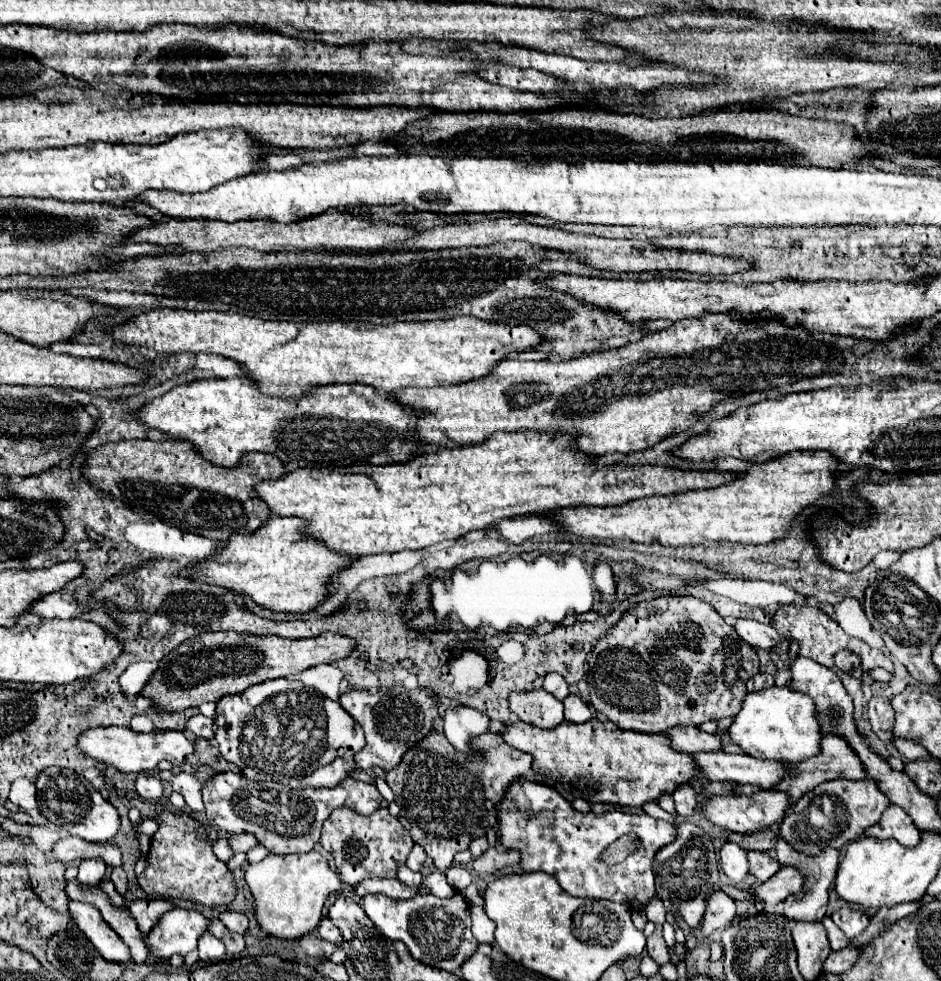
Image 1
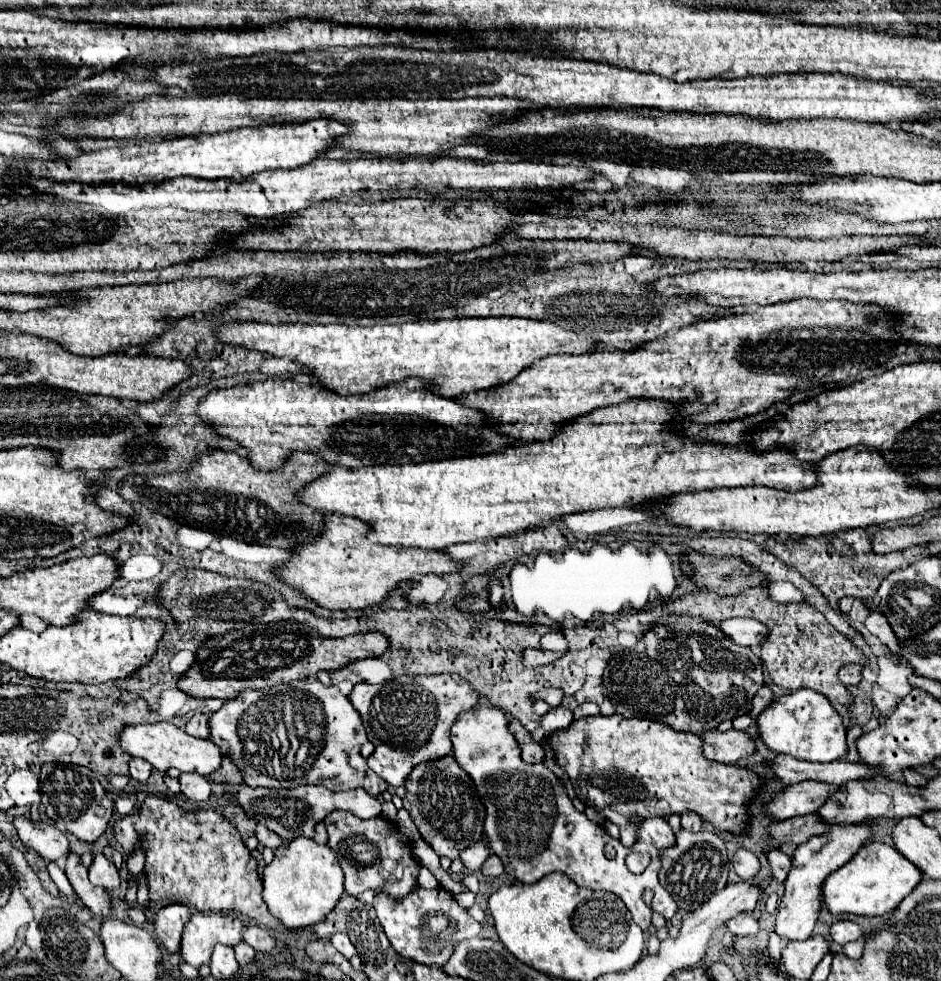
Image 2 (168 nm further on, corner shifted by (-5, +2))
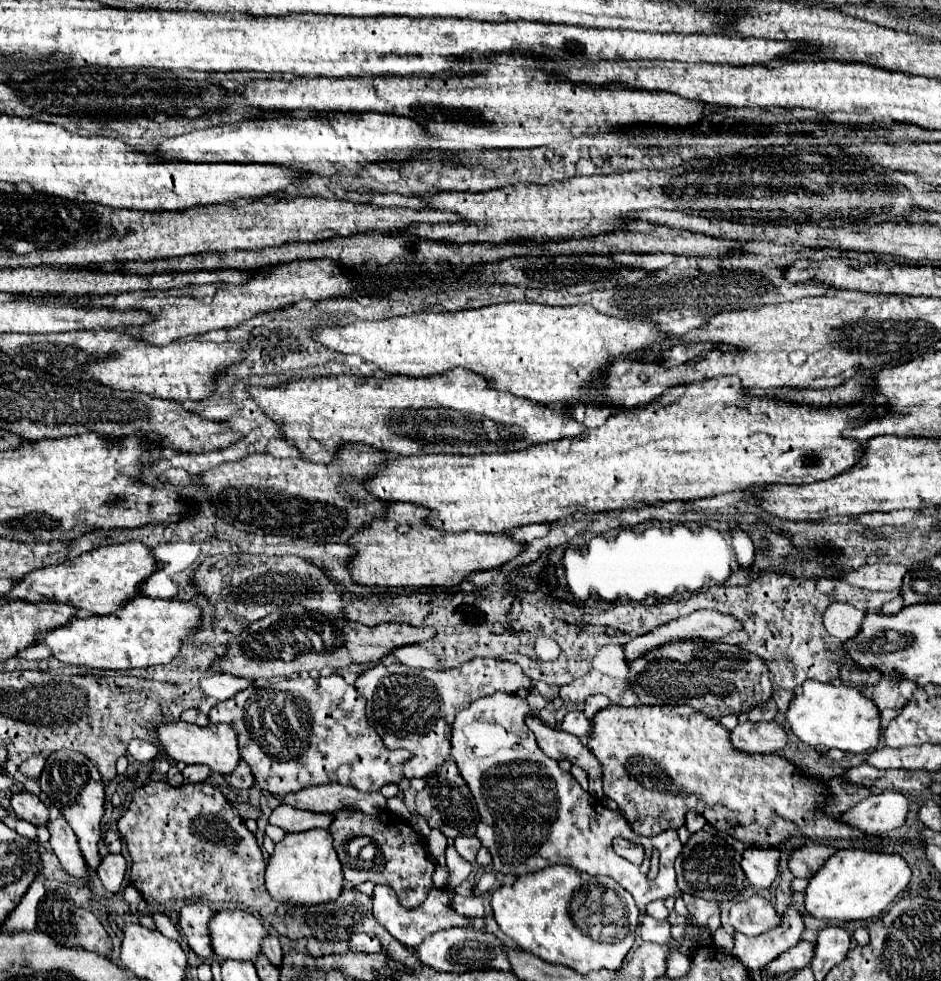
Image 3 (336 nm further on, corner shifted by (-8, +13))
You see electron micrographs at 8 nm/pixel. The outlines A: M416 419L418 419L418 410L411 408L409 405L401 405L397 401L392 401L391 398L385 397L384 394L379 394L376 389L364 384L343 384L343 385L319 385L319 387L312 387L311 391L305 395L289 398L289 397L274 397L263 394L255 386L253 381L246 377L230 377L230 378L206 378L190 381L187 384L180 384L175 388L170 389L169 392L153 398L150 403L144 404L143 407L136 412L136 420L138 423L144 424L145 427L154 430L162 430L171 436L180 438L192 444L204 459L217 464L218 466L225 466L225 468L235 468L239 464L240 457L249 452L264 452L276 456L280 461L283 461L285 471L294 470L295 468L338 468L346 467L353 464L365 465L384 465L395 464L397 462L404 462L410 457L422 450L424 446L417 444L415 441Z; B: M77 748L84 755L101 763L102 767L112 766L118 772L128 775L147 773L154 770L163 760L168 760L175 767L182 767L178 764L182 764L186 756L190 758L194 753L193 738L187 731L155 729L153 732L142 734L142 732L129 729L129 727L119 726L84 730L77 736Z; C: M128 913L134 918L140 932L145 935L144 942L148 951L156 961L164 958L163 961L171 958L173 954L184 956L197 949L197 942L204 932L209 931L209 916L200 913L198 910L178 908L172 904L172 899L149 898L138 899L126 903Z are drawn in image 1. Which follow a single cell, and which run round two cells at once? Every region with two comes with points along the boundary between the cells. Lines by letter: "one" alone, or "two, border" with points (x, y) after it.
A: one
B: one
C: two, border (175, 907), (166, 911), (147, 935)

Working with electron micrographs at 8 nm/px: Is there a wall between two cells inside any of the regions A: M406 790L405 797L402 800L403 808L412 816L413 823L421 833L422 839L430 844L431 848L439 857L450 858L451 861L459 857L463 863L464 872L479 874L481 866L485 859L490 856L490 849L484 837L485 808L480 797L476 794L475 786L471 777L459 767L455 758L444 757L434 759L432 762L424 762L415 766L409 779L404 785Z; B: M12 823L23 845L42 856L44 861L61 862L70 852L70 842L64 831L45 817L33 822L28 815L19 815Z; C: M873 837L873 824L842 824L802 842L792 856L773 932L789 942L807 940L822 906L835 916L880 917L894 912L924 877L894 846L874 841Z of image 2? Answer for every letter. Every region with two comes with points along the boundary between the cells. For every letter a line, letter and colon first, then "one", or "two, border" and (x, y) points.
A: two, border (484, 839), (481, 838), (465, 847), (458, 854), (459, 856)
B: one
C: two, border (872, 840), (868, 840), (847, 863), (835, 869), (822, 882), (820, 886), (822, 905)

